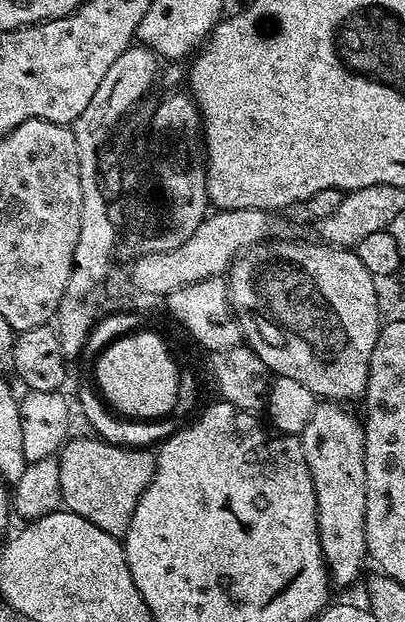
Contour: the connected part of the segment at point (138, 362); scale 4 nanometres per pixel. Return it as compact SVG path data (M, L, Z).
M144 332L127 333L99 353L93 362L96 389L105 404L123 418L162 419L174 413L180 368L165 339L158 333Z

